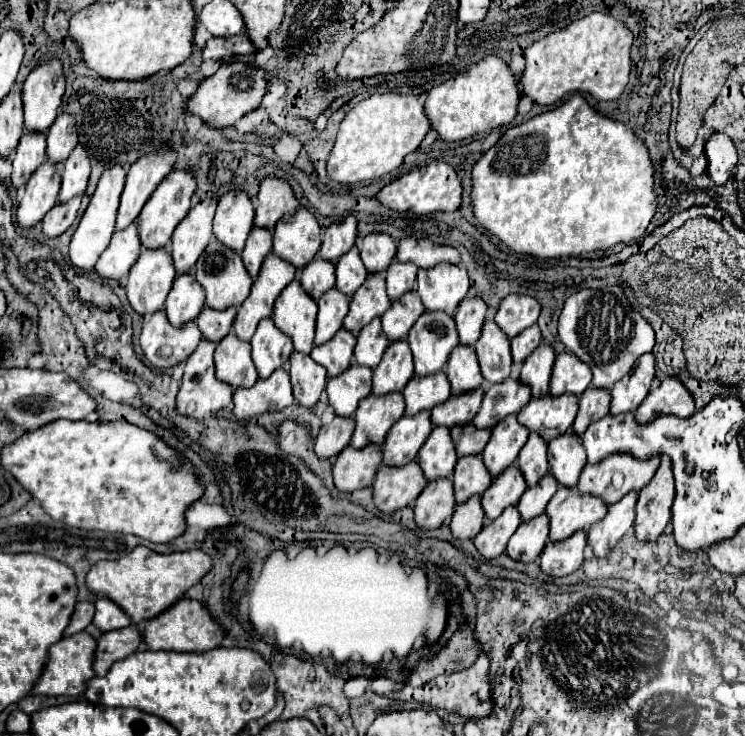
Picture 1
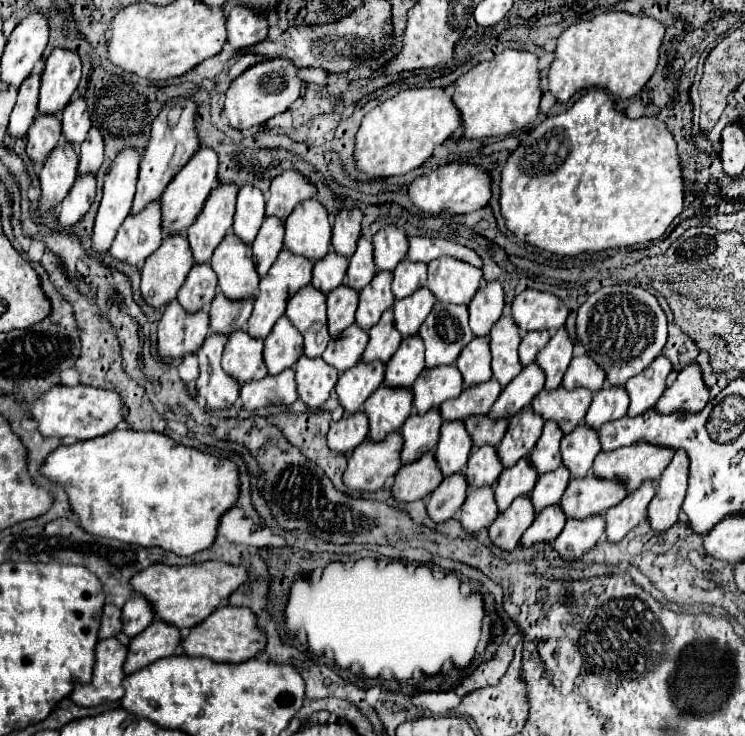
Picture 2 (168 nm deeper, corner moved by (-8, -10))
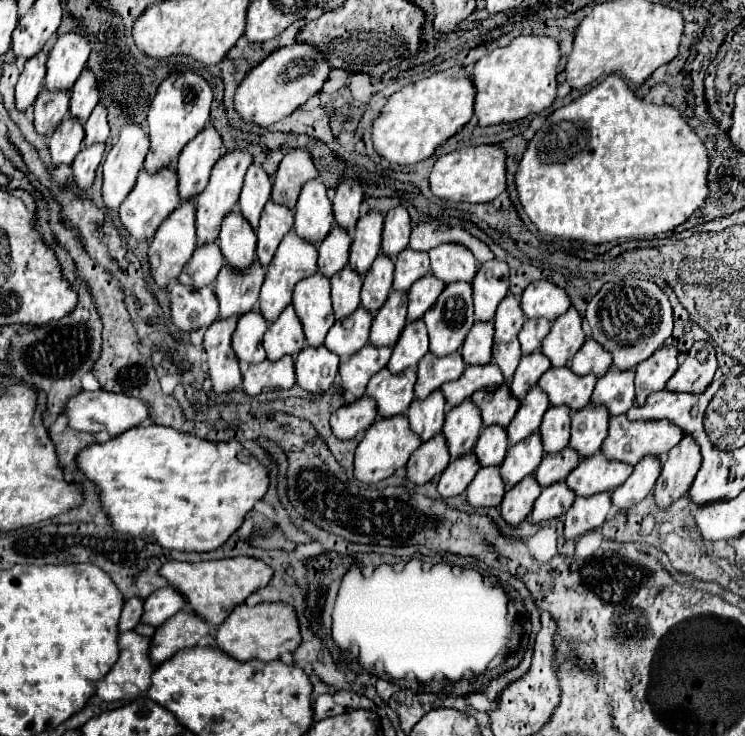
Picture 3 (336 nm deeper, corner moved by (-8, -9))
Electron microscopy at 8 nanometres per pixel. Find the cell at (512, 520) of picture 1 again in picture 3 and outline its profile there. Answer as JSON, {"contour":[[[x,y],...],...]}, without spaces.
{"contour":[[[533,474],[525,478],[525,482],[513,486],[513,490],[507,490],[501,502],[501,514],[505,522],[511,526],[519,526],[519,522],[523,522],[525,516],[531,514],[531,508],[539,494],[541,494],[541,486]]]}

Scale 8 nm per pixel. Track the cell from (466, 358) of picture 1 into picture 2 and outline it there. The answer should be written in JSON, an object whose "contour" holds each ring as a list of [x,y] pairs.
{"contour":[[[473,339],[457,359],[457,369],[463,375],[463,385],[473,387],[491,379],[491,353],[487,339]]]}

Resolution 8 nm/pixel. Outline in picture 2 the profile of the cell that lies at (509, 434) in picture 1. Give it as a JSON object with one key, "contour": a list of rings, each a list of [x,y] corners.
{"contour":[[[525,407],[521,413],[509,419],[507,433],[497,447],[497,455],[503,463],[503,467],[513,467],[519,459],[527,457],[535,443],[541,437],[543,429],[543,419],[533,413],[531,407]]]}

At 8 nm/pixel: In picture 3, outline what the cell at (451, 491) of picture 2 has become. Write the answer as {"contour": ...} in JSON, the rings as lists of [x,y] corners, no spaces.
{"contour":[[[473,452],[465,454],[465,458],[457,458],[453,460],[447,470],[441,474],[439,482],[437,482],[437,490],[443,498],[451,498],[451,496],[459,496],[465,492],[465,488],[469,486],[469,482],[475,478],[475,474],[479,472],[481,466],[477,466],[477,458],[473,458]]]}

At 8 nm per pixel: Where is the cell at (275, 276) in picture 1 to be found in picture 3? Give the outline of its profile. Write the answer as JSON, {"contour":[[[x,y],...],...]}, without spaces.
{"contour":[[[291,230],[279,244],[271,264],[267,266],[267,276],[261,288],[261,298],[259,298],[259,310],[265,316],[265,320],[275,322],[277,316],[285,310],[287,304],[291,304],[291,294],[293,288],[299,280],[313,276],[317,272],[317,248],[309,242],[305,242],[303,238],[297,238],[297,234]]]}

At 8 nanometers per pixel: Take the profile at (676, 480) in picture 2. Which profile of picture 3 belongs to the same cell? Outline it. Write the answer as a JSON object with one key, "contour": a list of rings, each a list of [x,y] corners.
{"contour":[[[687,434],[683,440],[669,450],[669,454],[663,458],[661,476],[655,484],[655,502],[657,506],[665,508],[673,500],[687,494],[689,486],[693,484],[693,478],[701,466],[701,452],[697,442]]]}

